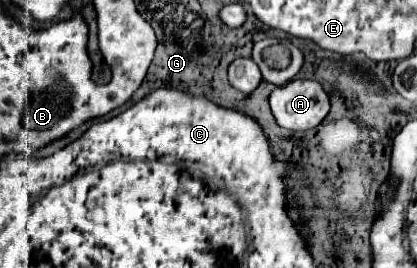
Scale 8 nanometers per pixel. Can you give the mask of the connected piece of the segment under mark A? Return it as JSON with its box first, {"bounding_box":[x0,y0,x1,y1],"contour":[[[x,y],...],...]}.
{"bounding_box":[269,80,329,132],"contour":[[[291,80],[275,88],[269,102],[277,124],[293,132],[315,128],[329,112],[329,96],[315,80]]]}

